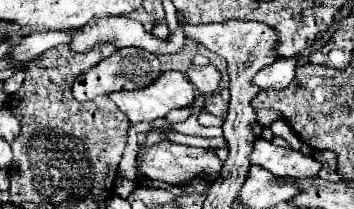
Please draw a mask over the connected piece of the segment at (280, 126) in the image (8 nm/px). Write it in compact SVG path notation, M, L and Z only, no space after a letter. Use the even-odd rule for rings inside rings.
M280 116L278 120L274 120L274 122L270 124L270 130L274 132L274 136L282 136L284 140L288 140L294 150L300 150L300 144L302 144L302 142L300 142L298 134L290 128L290 124L284 120L284 116Z

